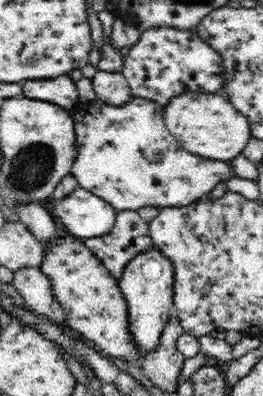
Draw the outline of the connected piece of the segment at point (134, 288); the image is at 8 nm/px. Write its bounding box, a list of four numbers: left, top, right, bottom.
[117,246,175,356]

